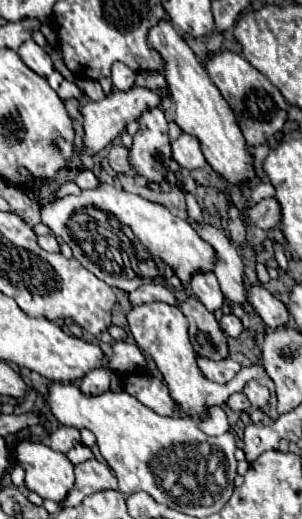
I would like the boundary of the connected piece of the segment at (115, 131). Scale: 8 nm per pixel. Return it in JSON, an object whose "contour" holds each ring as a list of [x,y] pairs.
{"contour":[[[132,87],[130,91],[114,91],[112,97],[104,97],[100,101],[86,101],[82,105],[82,129],[84,129],[84,137],[82,137],[82,147],[88,155],[96,155],[102,149],[106,149],[124,129],[130,121],[138,119],[146,109],[158,107],[160,105],[160,95],[158,91],[148,91],[144,87]]]}

